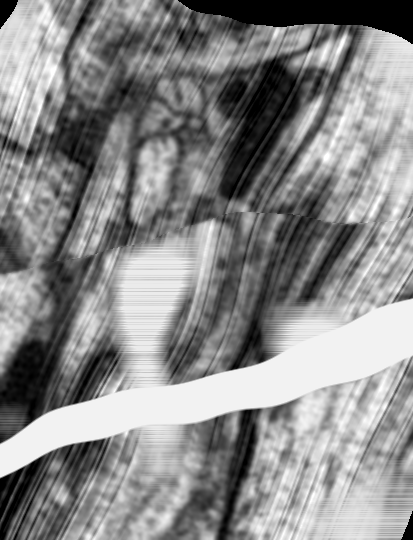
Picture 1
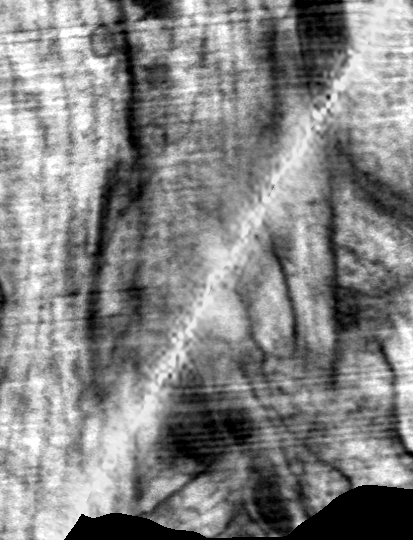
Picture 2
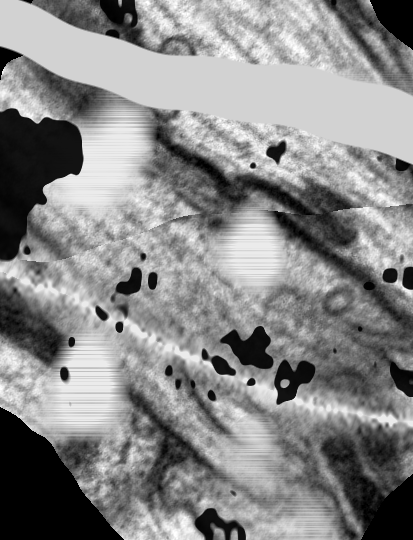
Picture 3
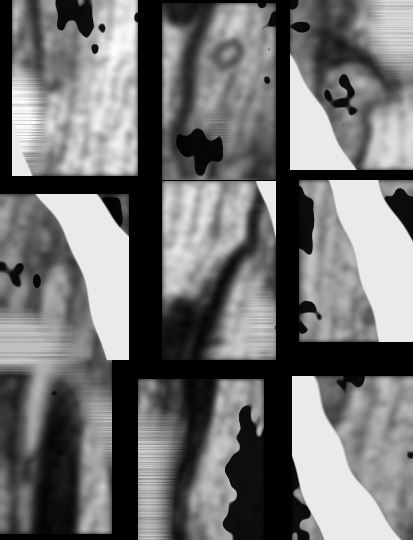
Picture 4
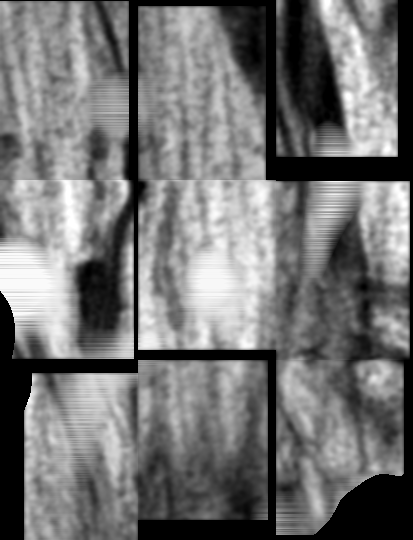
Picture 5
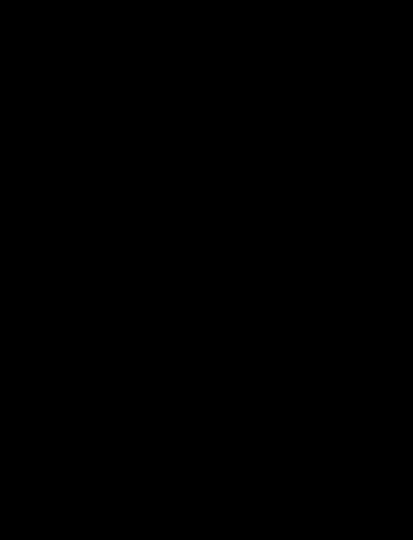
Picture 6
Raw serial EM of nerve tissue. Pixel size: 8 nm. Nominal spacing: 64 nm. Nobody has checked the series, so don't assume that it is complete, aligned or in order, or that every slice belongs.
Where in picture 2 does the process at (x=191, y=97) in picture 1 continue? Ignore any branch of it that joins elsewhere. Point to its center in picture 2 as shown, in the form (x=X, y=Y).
(x=299, y=414)

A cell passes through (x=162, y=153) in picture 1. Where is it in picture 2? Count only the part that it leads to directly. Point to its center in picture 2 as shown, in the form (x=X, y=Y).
(x=274, y=320)

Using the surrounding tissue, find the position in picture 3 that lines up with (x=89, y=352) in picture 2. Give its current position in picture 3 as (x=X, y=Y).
(x=378, y=296)

